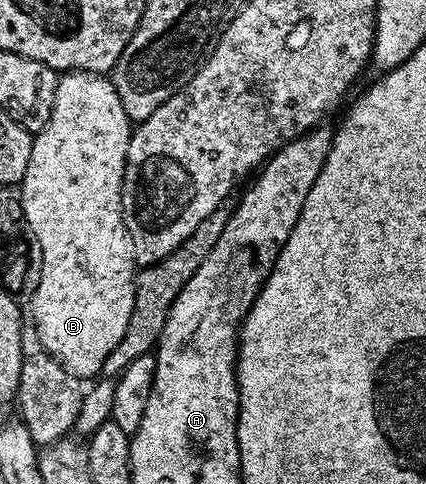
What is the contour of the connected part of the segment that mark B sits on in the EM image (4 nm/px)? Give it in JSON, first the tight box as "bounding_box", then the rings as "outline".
{"bounding_box":[21,71,137,381],"outline":[[[72,71],[64,74],[55,86],[55,108],[47,118],[47,124],[42,131],[34,136],[31,144],[31,156],[29,165],[25,169],[25,177],[21,184],[23,196],[22,222],[31,230],[35,243],[39,246],[38,254],[41,256],[41,281],[37,281],[37,293],[33,293],[31,304],[33,305],[33,317],[35,328],[41,337],[41,345],[61,366],[74,375],[80,381],[86,381],[90,375],[98,376],[102,372],[109,353],[113,353],[115,346],[125,337],[125,329],[129,329],[129,317],[133,313],[133,301],[135,300],[135,276],[137,264],[131,238],[127,232],[127,226],[123,220],[123,170],[127,164],[127,150],[133,130],[132,120],[127,118],[125,109],[121,105],[121,97],[117,97],[117,89],[111,84],[106,74],[93,75],[89,71]]]}

